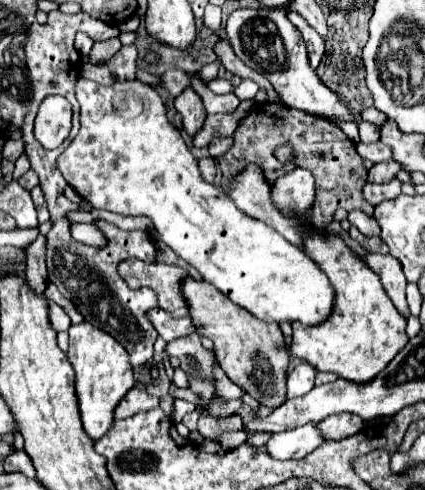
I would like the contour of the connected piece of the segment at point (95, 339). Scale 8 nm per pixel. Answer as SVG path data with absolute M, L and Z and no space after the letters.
M83 322L69 328L67 358L75 370L75 392L83 428L91 440L99 440L113 426L117 404L133 388L133 370L127 360L127 352L113 336L89 322Z

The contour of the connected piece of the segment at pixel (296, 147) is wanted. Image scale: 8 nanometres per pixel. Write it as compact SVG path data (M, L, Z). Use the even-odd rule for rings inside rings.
M255 104L251 114L243 118L233 134L233 146L219 158L219 168L223 172L223 188L227 190L229 180L239 174L249 162L259 164L265 170L265 178L273 184L281 174L293 168L307 168L315 176L315 204L309 214L309 222L315 228L327 228L333 220L337 208L345 210L361 210L365 214L373 214L373 206L365 202L361 196L361 186L367 180L367 170L363 160L359 162L355 142L349 140L333 122L321 116L311 116L295 108L279 106L279 104ZM283 144L293 146L293 160L279 162L275 150Z

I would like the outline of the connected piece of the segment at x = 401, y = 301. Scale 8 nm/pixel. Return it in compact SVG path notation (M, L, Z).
M367 254L365 262L381 278L383 288L387 290L389 298L393 300L397 310L407 318L409 316L409 308L407 308L407 302L405 302L407 280L405 280L405 274L401 272L401 262L393 260L393 256L387 256L385 260L377 260L377 254Z

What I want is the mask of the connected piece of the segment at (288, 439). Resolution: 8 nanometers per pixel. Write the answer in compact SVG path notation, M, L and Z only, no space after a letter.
M303 424L301 428L273 434L267 442L267 454L277 460L289 460L289 458L303 458L315 448L323 444L321 432L317 432L317 424Z

